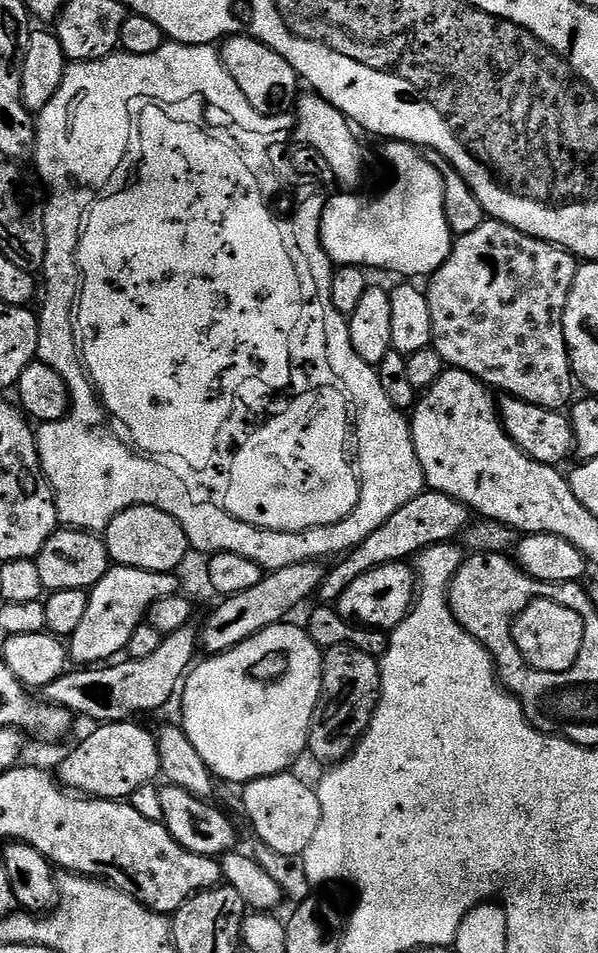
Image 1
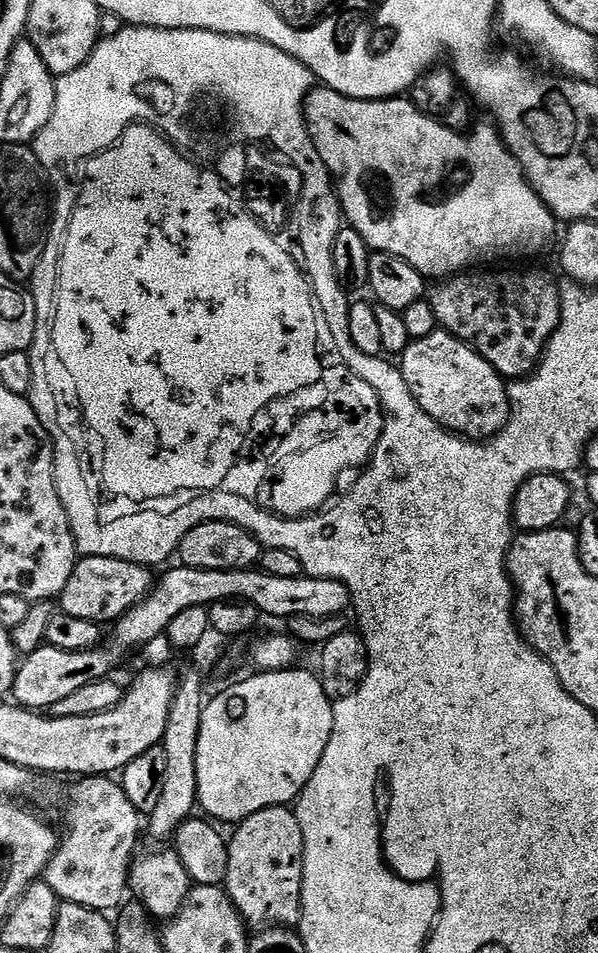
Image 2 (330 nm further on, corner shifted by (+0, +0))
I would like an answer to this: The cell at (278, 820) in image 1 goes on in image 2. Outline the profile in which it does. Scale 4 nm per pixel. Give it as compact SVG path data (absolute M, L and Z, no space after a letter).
M288 806L258 810L258 814L250 814L250 818L235 825L233 832L236 833L228 840L228 865L222 887L239 910L245 925L256 930L263 930L269 926L299 925L304 881L304 843L302 826L295 811Z

